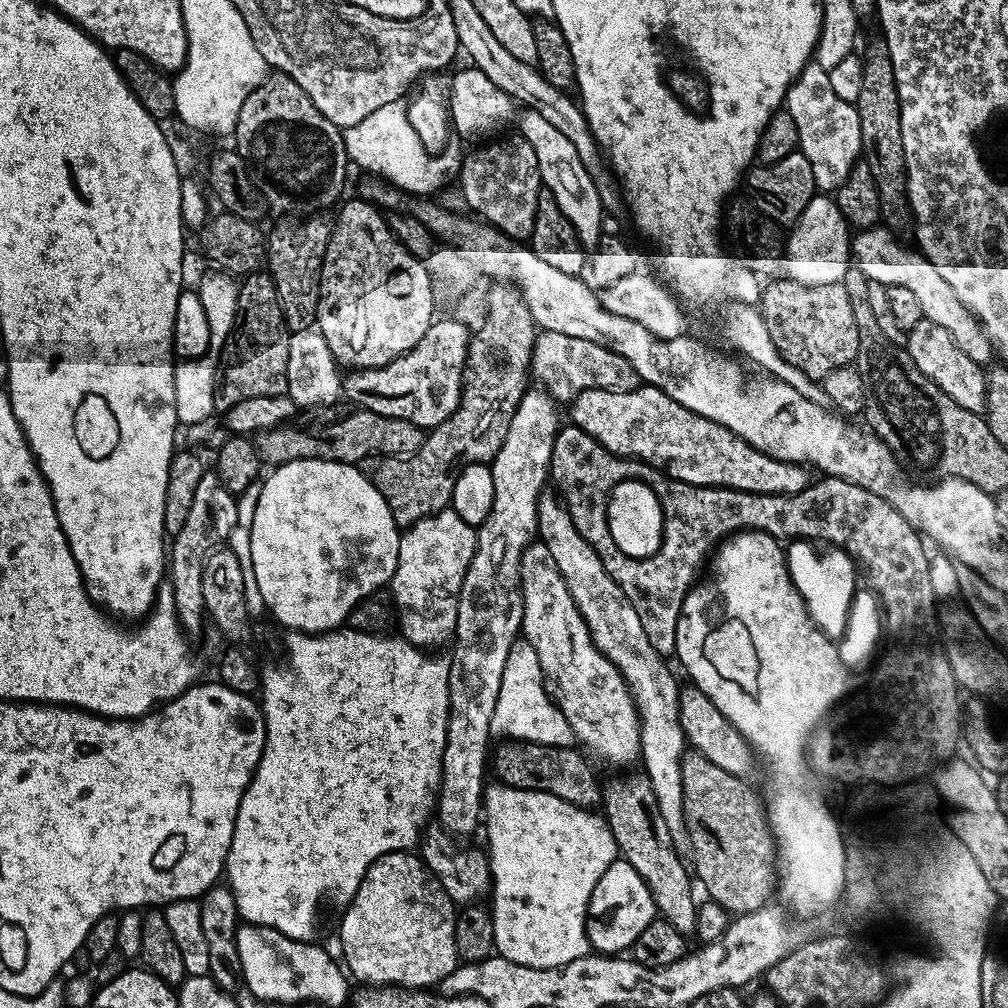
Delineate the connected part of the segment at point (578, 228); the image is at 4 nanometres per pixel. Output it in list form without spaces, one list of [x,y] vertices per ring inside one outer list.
[[[531,110],[521,112],[518,116],[518,120],[520,118],[518,132],[526,142],[530,142],[534,155],[538,157],[541,185],[552,195],[554,202],[558,202],[558,210],[562,210],[562,214],[566,214],[570,226],[574,226],[574,230],[578,234],[580,243],[584,245],[585,249],[594,249],[596,243],[600,241],[602,229],[605,227],[603,224],[606,213],[599,200],[599,192],[595,189],[590,174],[586,172],[586,166],[578,158],[574,144],[556,127],[550,126],[550,123],[546,122],[541,114]]]

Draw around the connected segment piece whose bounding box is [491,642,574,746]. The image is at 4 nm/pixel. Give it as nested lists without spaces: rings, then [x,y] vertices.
[[[517,642],[513,645],[510,656],[506,658],[498,704],[494,706],[491,735],[513,740],[529,740],[535,744],[568,746],[573,743],[574,737],[570,726],[546,687],[546,677],[540,668],[538,654],[534,646],[530,646],[527,642]]]

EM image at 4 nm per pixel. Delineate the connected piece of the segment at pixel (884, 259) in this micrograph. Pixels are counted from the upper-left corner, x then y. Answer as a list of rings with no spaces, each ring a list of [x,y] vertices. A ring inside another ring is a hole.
[[[877,226],[857,231],[851,237],[850,256],[855,267],[860,268],[871,283],[883,284],[885,288],[907,286],[922,305],[925,320],[943,326],[950,333],[950,338],[958,342],[958,350],[962,350],[962,354],[974,358],[974,362],[982,366],[989,363],[987,360],[994,356],[991,338],[974,318],[974,314],[970,314],[970,310],[962,306],[962,298],[954,294],[954,289],[942,279],[942,274],[938,274],[938,269],[923,254],[916,250],[911,252],[906,245],[896,241],[894,233],[887,232],[884,226]]]

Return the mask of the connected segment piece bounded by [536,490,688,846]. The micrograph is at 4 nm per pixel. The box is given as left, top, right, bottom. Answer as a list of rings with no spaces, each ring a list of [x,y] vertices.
[[[552,490],[540,493],[536,501],[536,523],[538,540],[550,550],[554,558],[554,566],[558,566],[558,574],[566,582],[566,590],[570,590],[570,598],[578,606],[586,626],[590,630],[592,640],[614,662],[614,666],[622,674],[622,678],[632,691],[636,703],[636,712],[640,716],[640,756],[643,773],[648,777],[654,790],[654,798],[658,802],[658,810],[666,822],[672,835],[672,843],[684,846],[688,843],[688,831],[684,825],[684,803],[682,802],[682,758],[686,751],[684,731],[680,725],[680,689],[676,684],[676,676],[668,669],[669,661],[650,646],[650,638],[646,638],[646,630],[642,630],[642,621],[638,618],[634,606],[630,606],[630,598],[622,594],[618,582],[606,574],[606,566],[602,566],[602,558],[594,554],[590,542],[578,534],[570,514],[564,508],[564,501]]]

